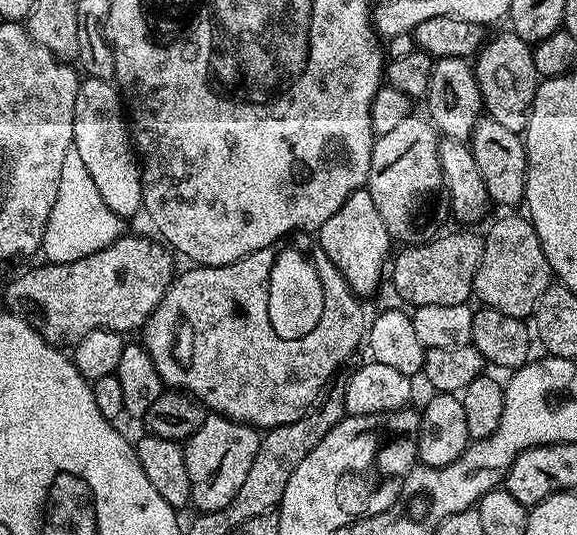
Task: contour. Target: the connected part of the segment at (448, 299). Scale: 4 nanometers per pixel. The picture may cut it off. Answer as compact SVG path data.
M458 229L455 235L439 234L429 243L406 245L398 256L392 259L392 270L388 279L394 282L394 291L410 303L411 308L424 305L460 305L470 303L474 295L476 269L484 253L484 239L481 234L473 235L473 230Z

